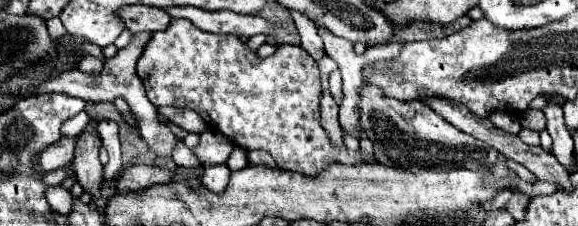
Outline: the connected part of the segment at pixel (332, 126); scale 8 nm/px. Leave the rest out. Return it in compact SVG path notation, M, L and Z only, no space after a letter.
M321 75L321 86L323 88L321 97L321 124L323 128L329 132L331 136L331 142L335 146L341 146L343 144L343 138L341 138L341 128L339 128L339 120L337 120L337 104L333 102L331 94L329 94L329 75Z

